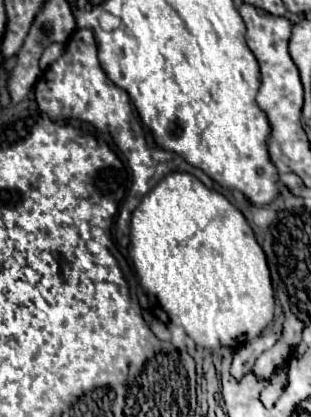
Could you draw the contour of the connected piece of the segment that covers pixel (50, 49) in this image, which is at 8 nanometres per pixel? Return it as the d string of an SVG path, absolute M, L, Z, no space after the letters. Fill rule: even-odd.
M63 44L47 46L47 48L45 48L45 54L41 56L41 68L47 68L47 66L49 66L51 62L55 62L63 52L65 52L65 46L63 46Z

